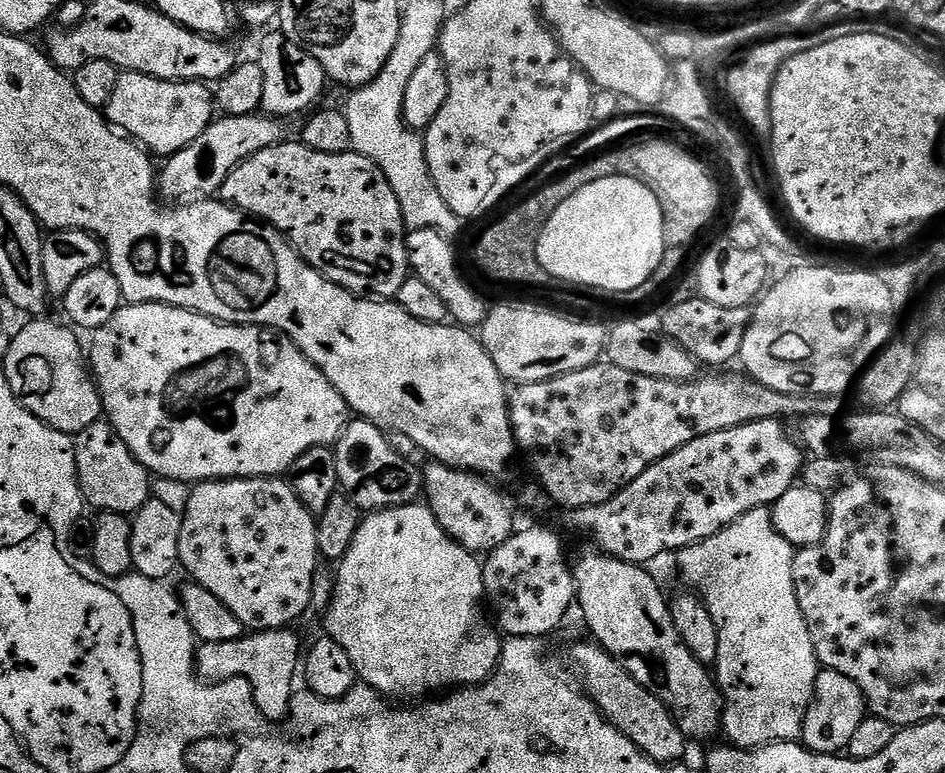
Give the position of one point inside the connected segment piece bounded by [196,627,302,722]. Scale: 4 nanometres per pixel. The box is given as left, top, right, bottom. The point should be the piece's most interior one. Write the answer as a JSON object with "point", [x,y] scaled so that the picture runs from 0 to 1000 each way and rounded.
{"point":[283,853]}

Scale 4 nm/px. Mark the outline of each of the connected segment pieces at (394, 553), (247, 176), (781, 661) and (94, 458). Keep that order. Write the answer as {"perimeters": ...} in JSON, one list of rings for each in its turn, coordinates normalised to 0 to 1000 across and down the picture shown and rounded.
{"perimeters":[[[[441,649],[420,657],[403,657],[386,666],[381,674],[381,684],[370,706],[370,712],[364,718],[363,724],[359,726],[358,735],[360,735],[360,740],[358,739],[358,749],[354,752],[352,776],[349,779],[347,792],[341,797],[342,805],[347,806],[346,827],[358,831],[362,836],[362,841],[366,841],[366,846],[370,846],[370,854],[375,856],[377,863],[378,876],[384,884],[397,890],[403,900],[414,903],[419,908],[440,908],[454,898],[465,897],[467,893],[478,893],[484,887],[511,885],[528,862],[531,837],[530,819],[522,811],[519,802],[519,809],[516,809],[511,789],[504,787],[508,781],[508,775],[512,776],[514,771],[509,726],[501,715],[494,714],[483,699],[474,695],[462,675],[457,658],[448,651]]],[[[320,184],[291,186],[255,210],[239,230],[231,254],[236,263],[293,295],[326,343],[378,383],[414,389],[432,364],[432,300],[425,266],[413,246],[408,225],[383,199],[341,199]]],[[[799,657],[790,662],[785,670],[778,673],[772,680],[765,683],[760,691],[756,691],[738,704],[732,704],[729,709],[721,709],[717,723],[720,723],[720,740],[724,744],[725,753],[732,759],[729,762],[744,775],[745,781],[751,789],[751,799],[756,799],[756,810],[760,810],[760,831],[762,834],[760,836],[760,851],[756,860],[756,878],[762,886],[762,894],[767,908],[765,951],[767,953],[770,951],[775,956],[771,959],[778,966],[793,969],[810,968],[813,962],[842,960],[848,956],[847,951],[851,947],[849,961],[852,968],[856,968],[859,973],[884,978],[892,974],[899,965],[899,955],[904,955],[908,939],[912,939],[914,933],[916,912],[912,893],[908,893],[908,887],[904,882],[899,882],[899,877],[895,877],[895,872],[887,872],[877,864],[870,867],[870,860],[863,851],[861,831],[857,825],[853,799],[844,784],[844,774],[842,772],[842,754],[840,753],[840,722],[842,715],[843,710],[839,709],[836,701],[832,701],[832,696],[828,696],[828,691],[823,691],[823,686],[817,674],[816,661],[813,657]]],[[[103,546],[91,551],[79,565],[80,607],[83,624],[90,648],[106,662],[123,662],[126,668],[139,669],[162,640],[159,612],[142,592],[138,577],[129,572],[119,550]]]]}

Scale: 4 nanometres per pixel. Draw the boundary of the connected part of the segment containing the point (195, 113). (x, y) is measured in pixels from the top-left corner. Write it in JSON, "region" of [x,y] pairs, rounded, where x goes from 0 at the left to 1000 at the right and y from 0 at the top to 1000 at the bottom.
{"region":[[[128,92],[121,127],[116,127],[112,141],[112,154],[120,167],[134,173],[158,198],[177,204],[201,189],[205,179],[223,163],[226,154],[224,140],[226,145],[226,119],[219,107],[211,103],[172,103]]]}

